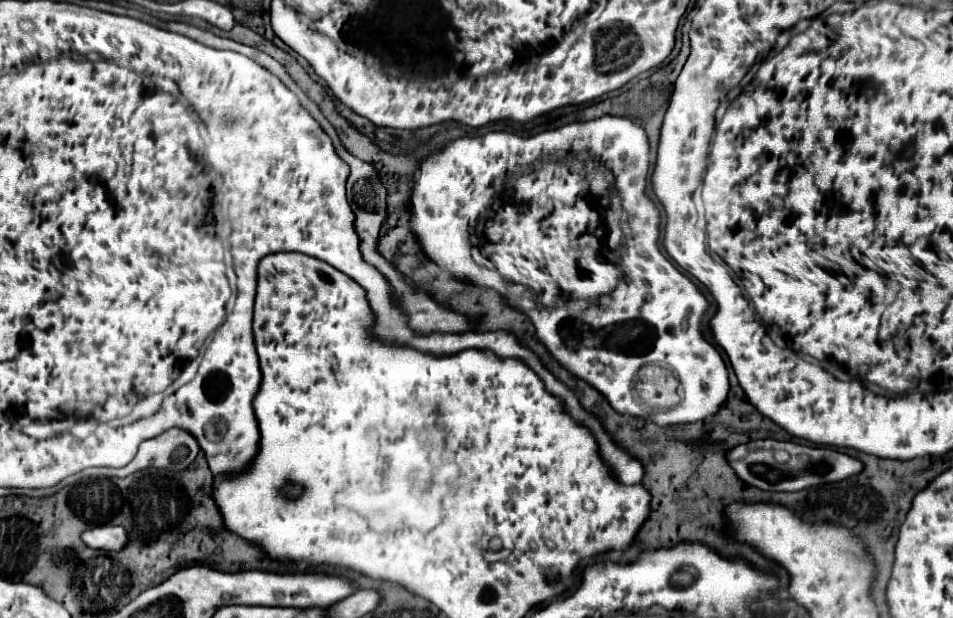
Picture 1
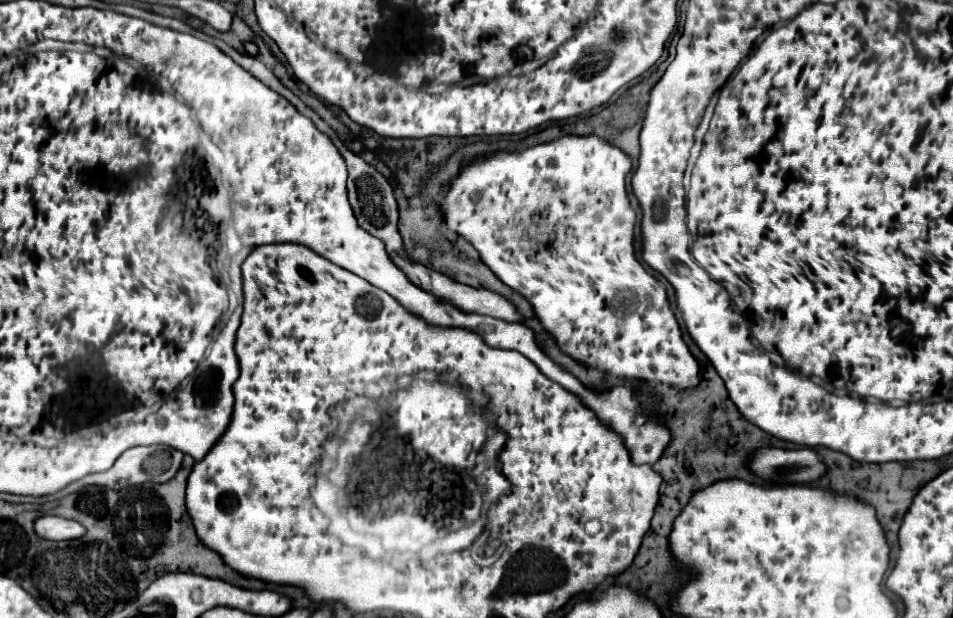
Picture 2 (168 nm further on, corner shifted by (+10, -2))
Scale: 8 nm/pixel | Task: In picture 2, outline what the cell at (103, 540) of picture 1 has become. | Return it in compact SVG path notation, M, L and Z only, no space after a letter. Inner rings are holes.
M62 516L36 518L34 532L44 540L76 540L84 536L84 528L76 520L68 520Z

